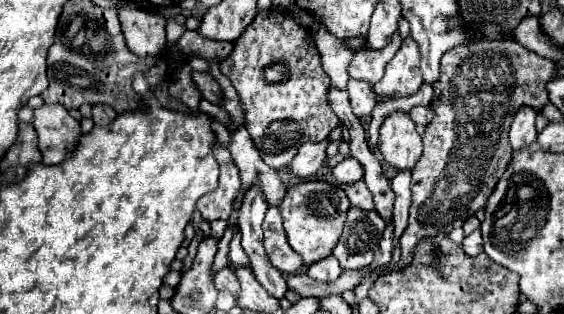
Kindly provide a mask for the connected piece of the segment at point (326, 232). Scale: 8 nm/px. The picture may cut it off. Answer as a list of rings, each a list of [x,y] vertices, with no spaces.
[[[302,181],[286,189],[286,197],[278,205],[278,209],[284,217],[284,229],[286,229],[288,243],[304,259],[306,265],[312,265],[314,261],[320,261],[332,253],[344,229],[348,207],[350,207],[350,201],[344,189],[334,183]]]

